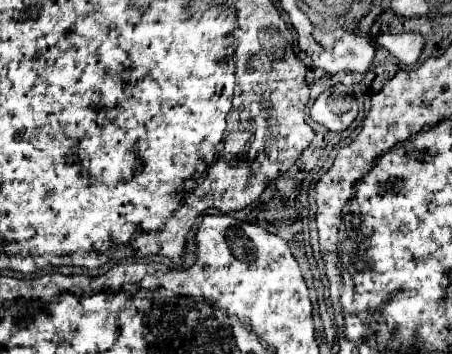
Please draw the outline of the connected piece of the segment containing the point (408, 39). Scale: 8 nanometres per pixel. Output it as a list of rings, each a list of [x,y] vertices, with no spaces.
[[[403,33],[403,35],[377,35],[375,43],[387,49],[405,65],[415,65],[419,53],[423,49],[423,37],[417,33]]]

